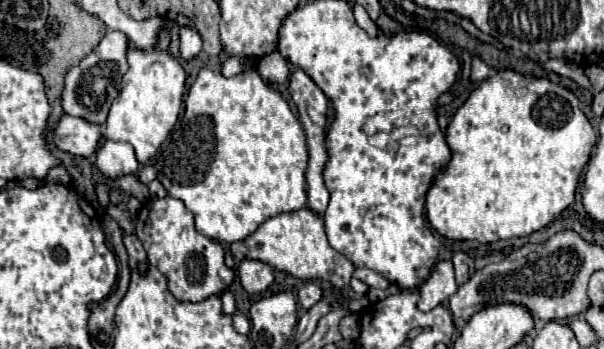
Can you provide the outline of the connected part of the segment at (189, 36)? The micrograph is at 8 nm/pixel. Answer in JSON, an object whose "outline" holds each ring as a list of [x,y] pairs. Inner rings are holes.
{"outline":[[[181,27],[181,59],[189,61],[203,49],[199,33],[189,27]]]}

